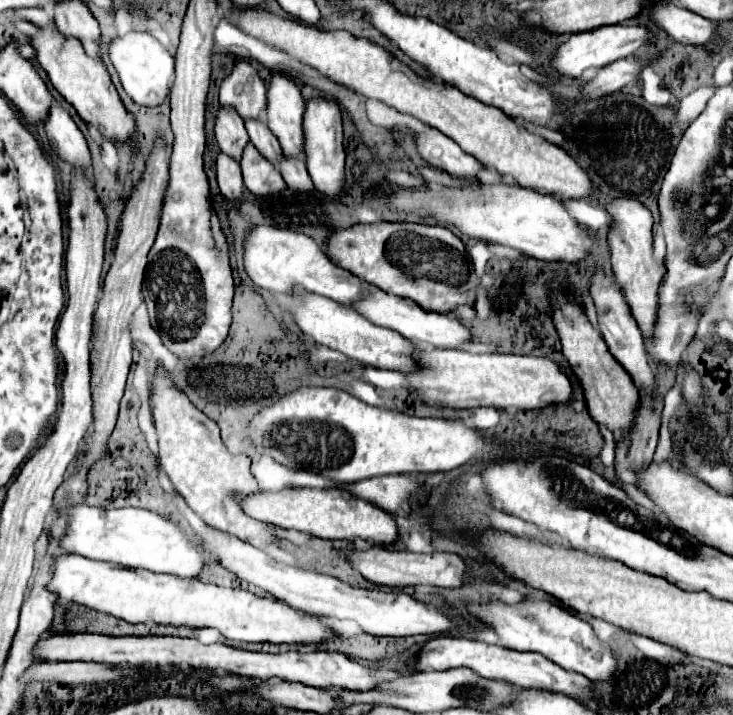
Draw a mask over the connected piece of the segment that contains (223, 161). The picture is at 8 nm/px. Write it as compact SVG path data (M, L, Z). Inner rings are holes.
M220 153L216 161L216 173L218 173L220 193L232 203L240 201L244 195L244 181L242 181L240 165L232 157Z

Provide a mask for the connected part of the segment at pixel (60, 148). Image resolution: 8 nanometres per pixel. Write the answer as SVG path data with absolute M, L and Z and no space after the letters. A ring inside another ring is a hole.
M56 101L50 105L50 113L46 117L46 135L50 139L52 151L74 169L86 167L90 169L90 151L82 131L76 127L70 113Z

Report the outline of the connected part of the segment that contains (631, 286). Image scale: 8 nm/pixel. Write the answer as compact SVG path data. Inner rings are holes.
M614 199L608 203L608 213L612 215L612 231L608 233L608 243L612 251L612 271L618 285L630 305L632 317L636 319L646 345L654 339L656 315L658 315L658 289L664 277L664 265L656 263L652 257L652 215L636 199Z

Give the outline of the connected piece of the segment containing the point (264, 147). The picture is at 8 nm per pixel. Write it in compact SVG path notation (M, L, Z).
M246 121L246 131L250 135L250 143L262 153L262 157L266 157L272 165L278 165L284 153L274 133L262 121Z

